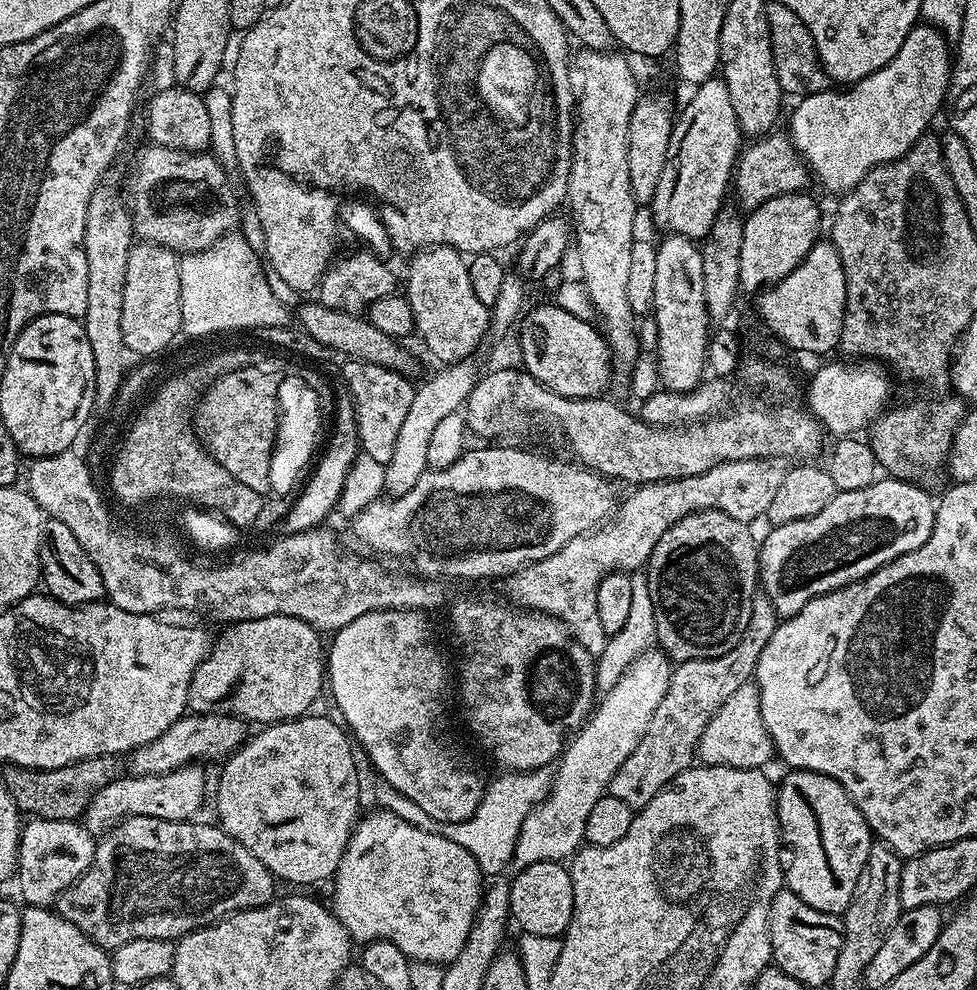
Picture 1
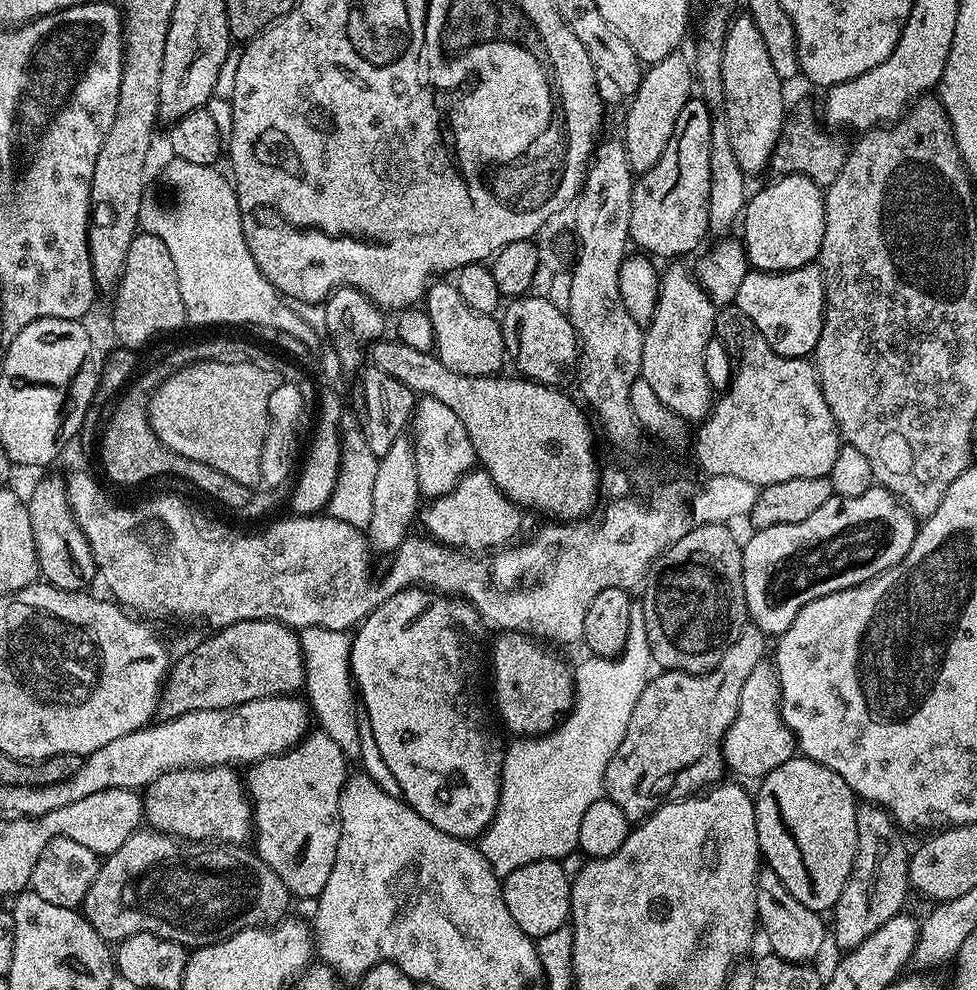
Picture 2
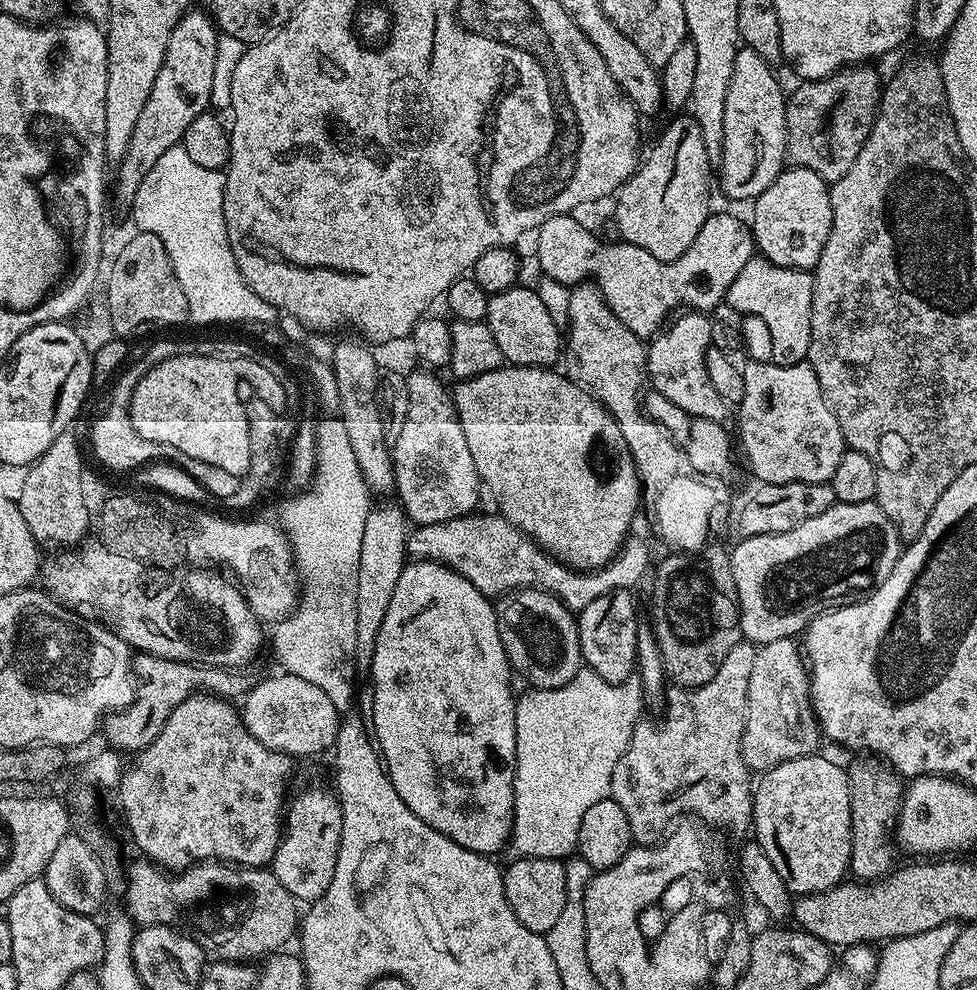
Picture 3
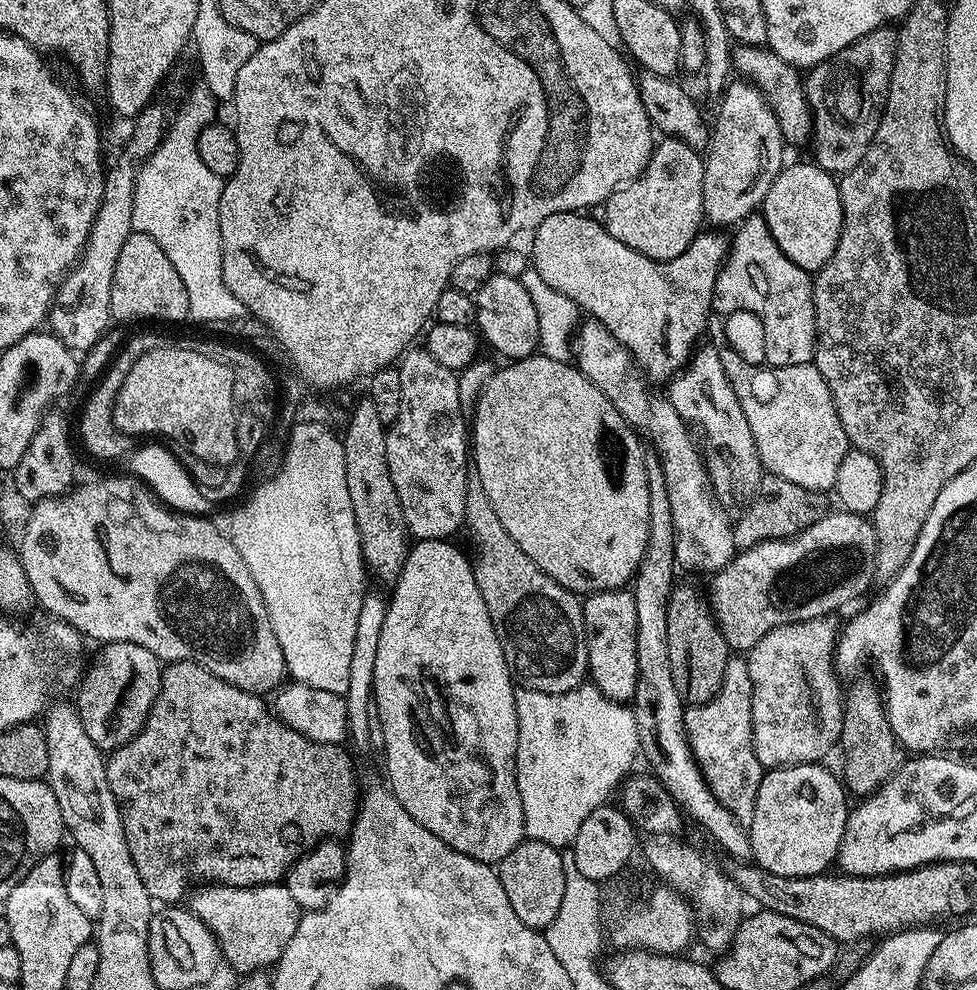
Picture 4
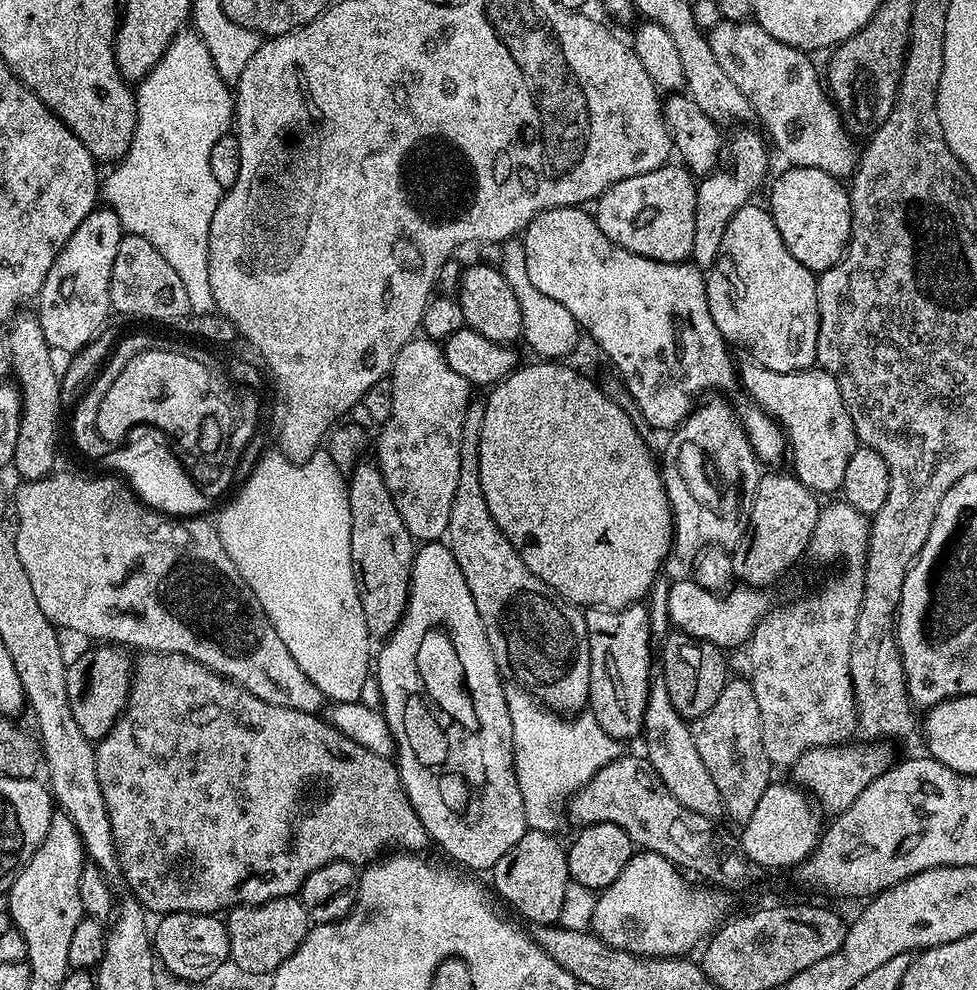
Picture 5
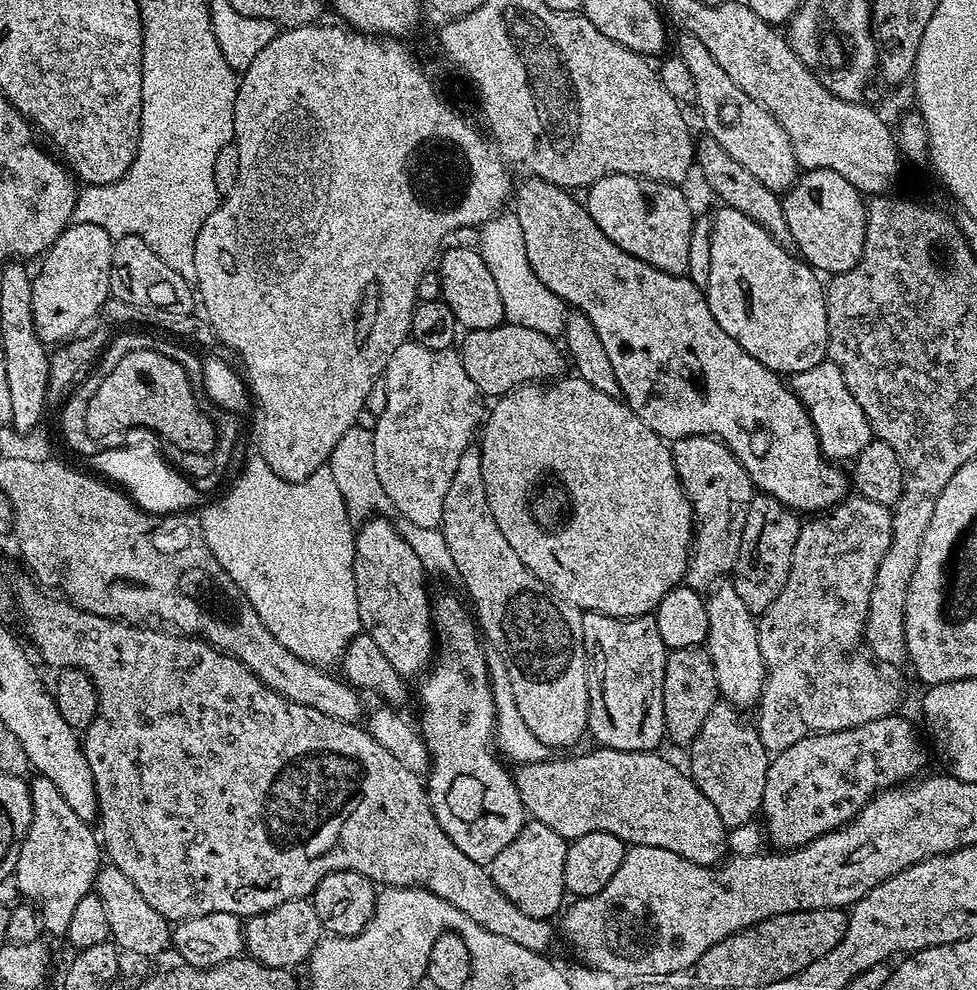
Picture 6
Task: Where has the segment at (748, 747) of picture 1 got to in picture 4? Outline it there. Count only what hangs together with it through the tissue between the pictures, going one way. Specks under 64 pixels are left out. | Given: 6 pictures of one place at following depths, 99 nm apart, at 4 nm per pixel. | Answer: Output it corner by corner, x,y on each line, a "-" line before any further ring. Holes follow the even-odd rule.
819,616
813,620
778,626
746,653
752,683
754,754
758,754
758,762
766,770
823,761
823,756
840,743
840,731
844,725
844,696
842,688
840,692
841,677
834,663
838,639
838,624
834,621
832,616

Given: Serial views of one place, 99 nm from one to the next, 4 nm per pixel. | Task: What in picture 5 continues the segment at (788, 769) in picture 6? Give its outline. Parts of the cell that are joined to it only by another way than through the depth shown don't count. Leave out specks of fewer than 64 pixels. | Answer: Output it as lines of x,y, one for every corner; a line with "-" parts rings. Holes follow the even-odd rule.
845,742
831,748
811,748
791,764
790,780
797,788
807,792
825,813
839,814
852,805
854,798
858,798
858,794
862,794
874,778
892,767
892,748
893,745
888,742

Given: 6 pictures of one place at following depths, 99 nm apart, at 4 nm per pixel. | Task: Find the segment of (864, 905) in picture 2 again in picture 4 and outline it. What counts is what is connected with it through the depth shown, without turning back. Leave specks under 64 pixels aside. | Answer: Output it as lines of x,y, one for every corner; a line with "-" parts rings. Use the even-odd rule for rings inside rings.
860,680
844,696
844,725
840,731
838,752
844,755
842,783
856,798
867,798
897,772
906,759
905,749
890,730
881,693
868,680

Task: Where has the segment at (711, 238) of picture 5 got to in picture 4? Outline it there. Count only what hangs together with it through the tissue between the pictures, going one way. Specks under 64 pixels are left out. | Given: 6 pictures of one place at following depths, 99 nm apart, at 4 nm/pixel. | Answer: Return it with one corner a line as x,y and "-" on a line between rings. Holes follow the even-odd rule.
731,81
719,97
720,113
716,116
716,124
714,120
711,125
704,156
704,219
720,230
731,229
753,215
763,205
774,178
786,164
784,135
767,98
754,84
737,81

